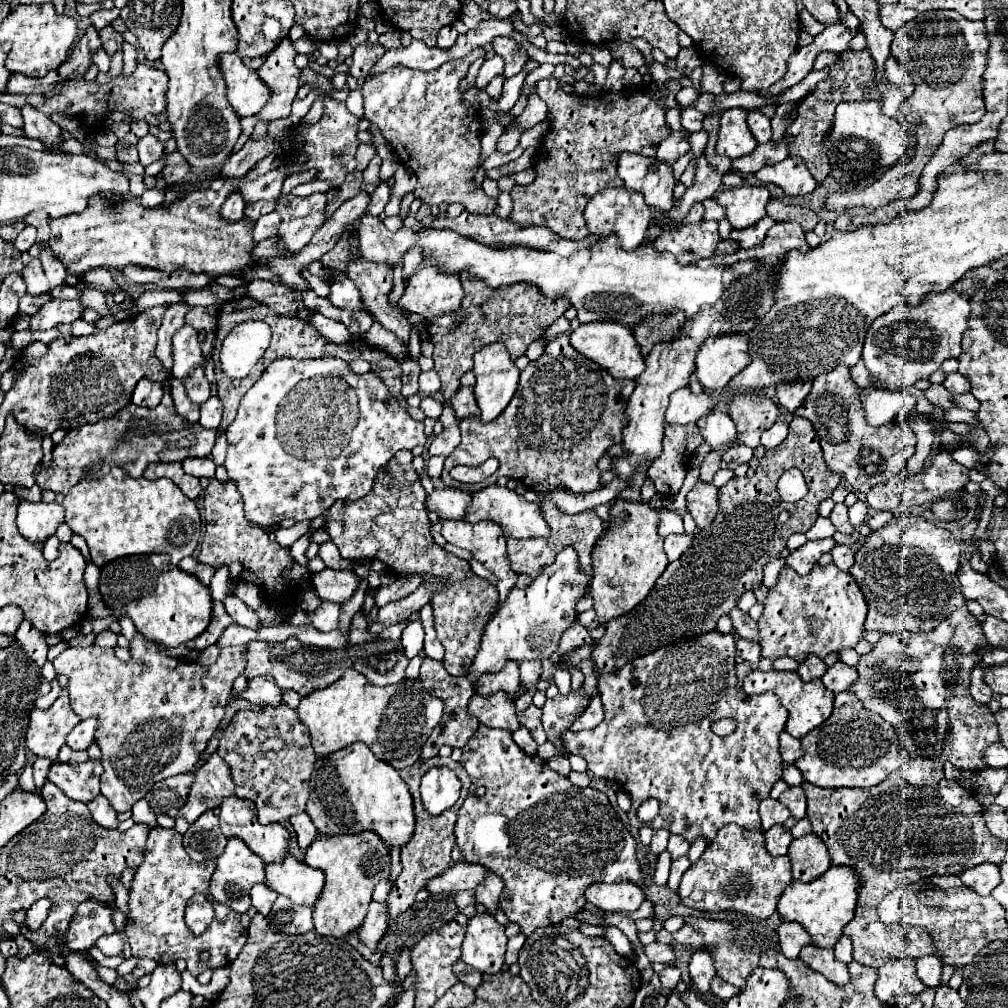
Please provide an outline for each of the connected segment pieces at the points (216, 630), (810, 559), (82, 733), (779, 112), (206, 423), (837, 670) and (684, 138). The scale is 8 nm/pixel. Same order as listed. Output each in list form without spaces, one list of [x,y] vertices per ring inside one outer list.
[[[214,602],[214,606],[212,606],[212,620],[210,620],[206,632],[202,632],[200,638],[194,638],[194,640],[186,642],[186,646],[188,648],[196,648],[196,650],[204,650],[206,646],[212,646],[220,638],[224,628],[228,628],[230,624],[232,624],[232,618],[224,610],[224,604],[222,602]]]
[[[834,538],[806,542],[802,548],[790,552],[790,556],[786,558],[786,566],[790,566],[800,576],[804,576],[804,574],[808,574],[812,570],[812,566],[820,560],[820,556],[824,556],[826,552],[830,552],[834,546],[836,546]]]
[[[96,718],[82,720],[82,722],[76,724],[74,730],[68,734],[66,744],[68,744],[72,750],[86,750],[86,748],[92,744],[92,740],[94,740],[94,730],[96,730]]]
[[[796,103],[780,104],[776,108],[775,116],[770,120],[772,129],[772,140],[780,142],[781,137],[786,131],[786,128],[793,122],[796,116],[795,107],[791,107]]]
[[[210,396],[208,402],[204,402],[204,406],[200,406],[200,420],[198,422],[204,428],[216,430],[220,426],[220,418],[222,418],[220,400],[216,396]]]
[[[840,660],[834,666],[828,666],[828,670],[822,676],[824,686],[828,686],[836,694],[846,690],[852,684],[852,680],[856,680],[856,670],[852,666],[846,666]]]
[[[678,130],[678,132],[670,132],[668,138],[664,138],[658,146],[658,158],[672,164],[678,156],[686,154],[690,150],[690,142],[688,142],[688,136],[690,132],[686,130]]]

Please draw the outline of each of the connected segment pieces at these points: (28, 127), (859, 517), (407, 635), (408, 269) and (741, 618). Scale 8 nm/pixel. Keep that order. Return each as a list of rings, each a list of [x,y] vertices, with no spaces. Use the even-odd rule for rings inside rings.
[[[24,104],[20,108],[20,112],[22,112],[22,118],[24,118],[24,134],[28,138],[38,138],[48,148],[52,148],[60,142],[60,126],[56,126],[46,114],[32,108],[30,104]]]
[[[858,500],[854,506],[850,506],[850,522],[854,526],[860,526],[862,522],[866,522],[866,518],[868,518],[868,504],[866,502]]]
[[[412,620],[406,630],[402,632],[402,646],[408,658],[414,658],[416,654],[420,654],[422,650],[422,642],[424,642],[424,628],[420,624],[420,620]]]
[[[418,245],[410,248],[404,255],[402,278],[408,279],[413,276],[420,269],[422,261],[422,248]]]
[[[734,608],[728,616],[730,616],[732,624],[734,624],[736,636],[742,636],[742,638],[748,638],[748,640],[758,640],[758,626],[756,626],[754,620],[750,620],[748,614],[744,616],[744,612]]]

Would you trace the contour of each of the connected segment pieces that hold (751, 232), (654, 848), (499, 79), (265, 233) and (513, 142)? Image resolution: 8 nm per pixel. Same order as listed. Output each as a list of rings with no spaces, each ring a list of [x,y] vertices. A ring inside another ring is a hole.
[[[766,216],[764,220],[756,222],[756,226],[750,226],[748,230],[732,230],[732,232],[730,232],[730,240],[740,242],[742,248],[754,248],[754,246],[758,246],[758,244],[764,240],[766,232],[768,232],[774,224],[776,224],[776,222]]]
[[[658,828],[658,830],[654,830],[654,836],[652,836],[652,844],[648,846],[648,852],[650,852],[650,854],[654,854],[654,856],[662,854],[662,852],[666,850],[666,842],[668,842],[668,836],[670,836],[670,832],[668,832],[666,828]]]
[[[496,76],[486,86],[486,92],[492,96],[492,100],[500,100],[502,98],[502,84],[504,84],[504,80],[506,80],[504,76]]]
[[[274,212],[264,214],[264,216],[256,222],[256,226],[254,226],[254,242],[272,238],[272,234],[276,234],[278,222],[280,222],[280,216],[276,216]]]
[[[512,130],[512,132],[504,132],[500,138],[498,138],[498,150],[500,152],[510,152],[518,146],[518,138],[520,138],[520,132]]]

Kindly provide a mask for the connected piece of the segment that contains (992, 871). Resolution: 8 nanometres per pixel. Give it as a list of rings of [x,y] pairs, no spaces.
[[[982,862],[974,868],[966,868],[960,880],[980,896],[988,896],[1000,884],[1000,870],[992,862]]]

